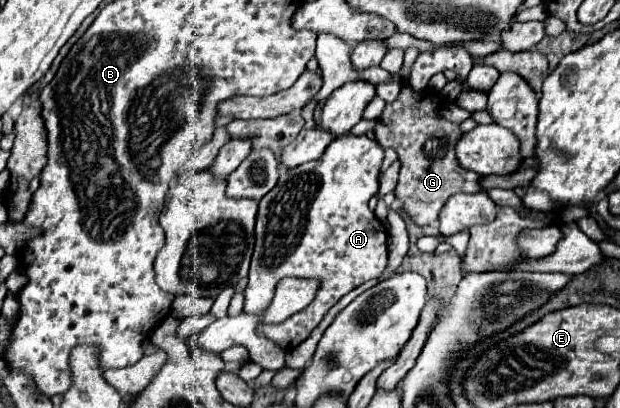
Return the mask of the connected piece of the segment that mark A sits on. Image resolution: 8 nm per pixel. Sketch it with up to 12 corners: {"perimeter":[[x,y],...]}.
{"perimeter":[[344,133],[262,197],[244,311],[282,277],[322,285],[260,325],[300,345],[384,271],[368,209],[384,149]]}

